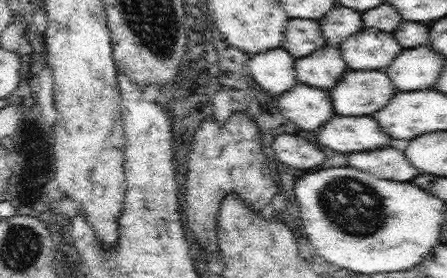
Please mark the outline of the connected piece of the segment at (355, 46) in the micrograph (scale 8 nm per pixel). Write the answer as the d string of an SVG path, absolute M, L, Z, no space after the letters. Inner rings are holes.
M363 29L341 43L343 59L351 69L381 69L395 61L403 47L391 33Z

